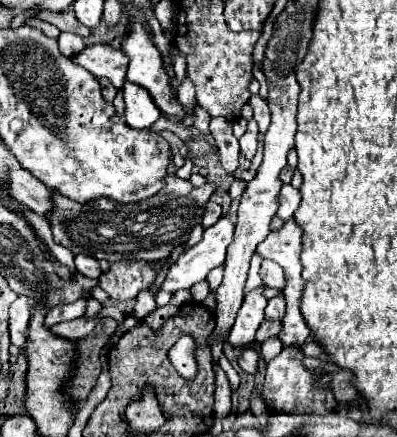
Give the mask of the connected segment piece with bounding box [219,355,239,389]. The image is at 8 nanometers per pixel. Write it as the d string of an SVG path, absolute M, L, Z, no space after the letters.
M223 355L223 357L219 357L219 365L221 365L221 367L223 367L223 371L227 373L231 387L233 387L233 389L237 389L237 387L239 387L239 375L237 375L237 371L231 367L231 363L227 361L227 357L225 355Z

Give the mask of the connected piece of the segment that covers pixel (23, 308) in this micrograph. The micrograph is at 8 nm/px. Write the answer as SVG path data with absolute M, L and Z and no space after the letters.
M19 295L11 307L9 307L9 333L11 333L11 343L17 345L19 349L25 347L25 331L27 331L27 325L29 325L29 319L31 319L31 313L29 313L31 305L29 305L29 299Z

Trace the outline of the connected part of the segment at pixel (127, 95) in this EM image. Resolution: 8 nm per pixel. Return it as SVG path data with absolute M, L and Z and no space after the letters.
M125 81L123 85L123 99L125 99L125 123L133 129L149 129L159 117L161 111L157 109L157 105L151 101L149 93L135 85Z

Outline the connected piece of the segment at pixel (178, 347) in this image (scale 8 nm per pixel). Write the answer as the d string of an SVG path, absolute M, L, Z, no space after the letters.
M181 337L169 349L169 361L187 379L197 373L197 363L195 363L195 355L193 353L195 353L195 341L193 341L193 337Z

